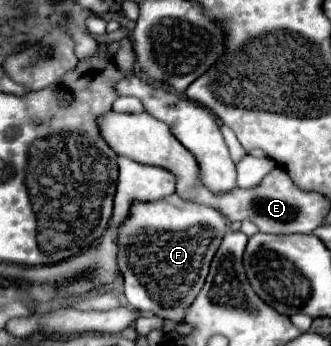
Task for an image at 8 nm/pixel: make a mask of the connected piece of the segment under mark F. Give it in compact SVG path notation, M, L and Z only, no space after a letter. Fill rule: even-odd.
M177 195L163 197L155 203L133 203L129 219L117 231L119 269L125 279L129 305L137 311L151 311L163 319L181 323L185 309L189 309L201 291L211 259L227 231L227 221L219 211L185 201ZM157 231L165 231L167 237L139 239L139 235Z

